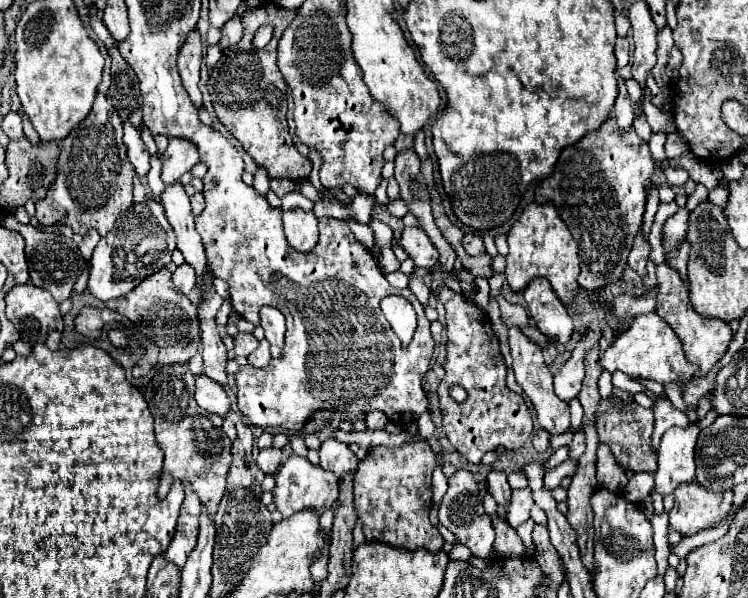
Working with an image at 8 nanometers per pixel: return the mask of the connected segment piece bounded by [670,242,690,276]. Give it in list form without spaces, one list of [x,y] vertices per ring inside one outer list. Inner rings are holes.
[[[682,242],[682,248],[680,248],[678,252],[674,252],[674,254],[670,256],[670,264],[672,264],[672,268],[676,268],[676,270],[680,272],[680,276],[686,276],[686,262],[688,262],[688,250],[690,250],[688,242]]]

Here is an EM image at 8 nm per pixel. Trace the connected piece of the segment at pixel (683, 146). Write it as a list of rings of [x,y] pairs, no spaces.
[[[668,134],[666,138],[666,158],[676,158],[676,156],[682,156],[684,152],[688,152],[688,142],[678,134]]]

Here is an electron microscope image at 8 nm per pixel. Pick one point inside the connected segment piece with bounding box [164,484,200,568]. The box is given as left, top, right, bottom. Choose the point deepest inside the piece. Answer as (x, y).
(184, 540)

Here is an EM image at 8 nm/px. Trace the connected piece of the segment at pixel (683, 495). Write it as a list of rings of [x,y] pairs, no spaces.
[[[692,480],[692,484],[680,484],[674,492],[670,526],[682,536],[696,534],[726,516],[732,506],[732,496],[732,492],[708,492],[708,488],[700,488],[696,480]]]

